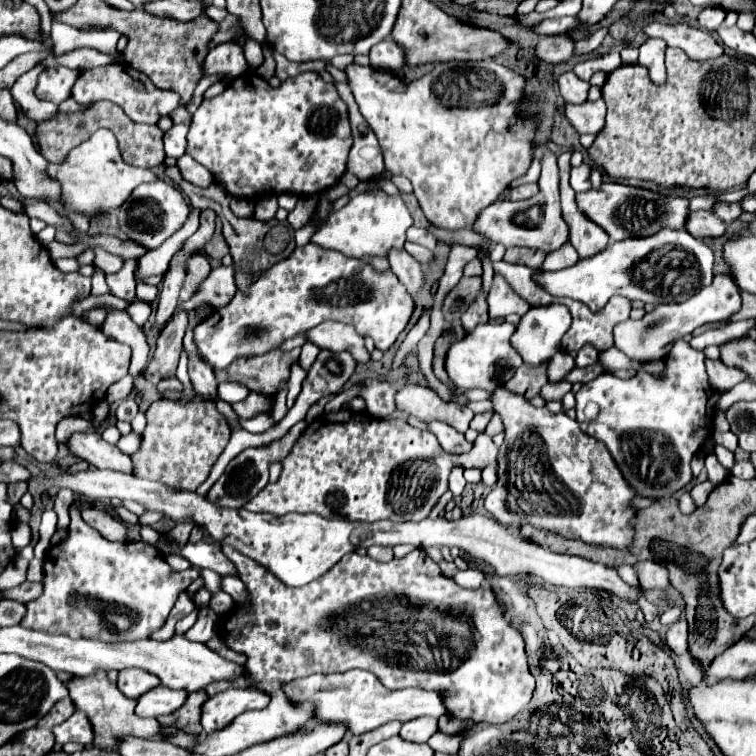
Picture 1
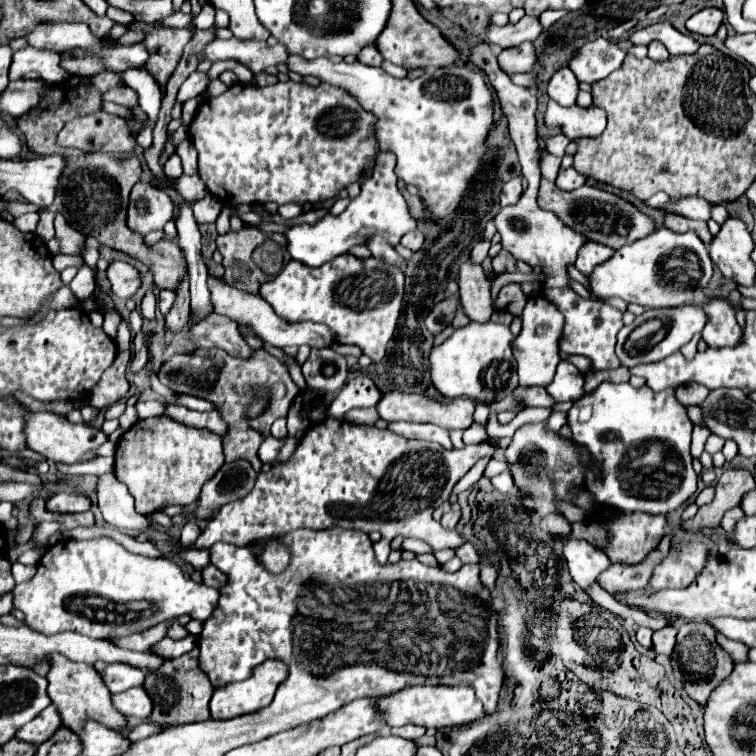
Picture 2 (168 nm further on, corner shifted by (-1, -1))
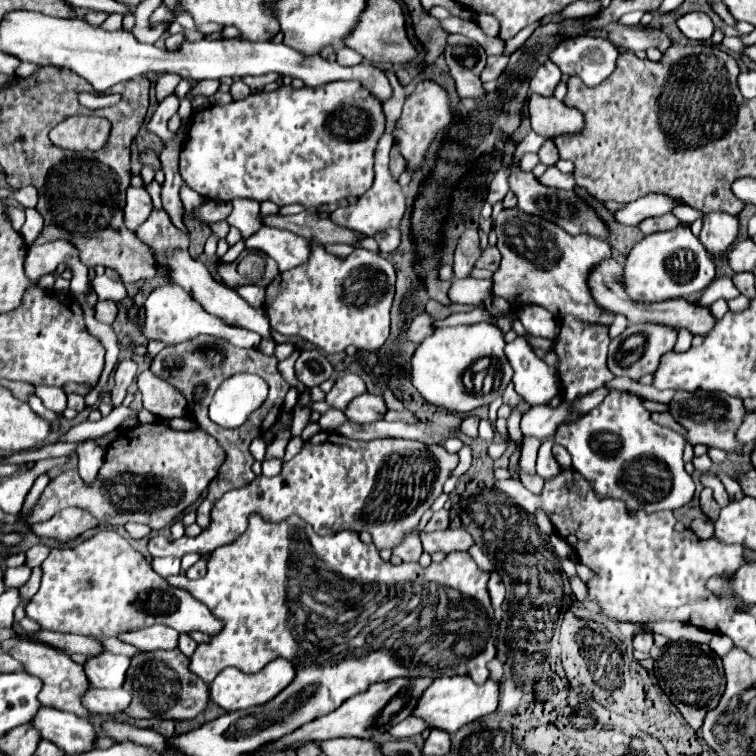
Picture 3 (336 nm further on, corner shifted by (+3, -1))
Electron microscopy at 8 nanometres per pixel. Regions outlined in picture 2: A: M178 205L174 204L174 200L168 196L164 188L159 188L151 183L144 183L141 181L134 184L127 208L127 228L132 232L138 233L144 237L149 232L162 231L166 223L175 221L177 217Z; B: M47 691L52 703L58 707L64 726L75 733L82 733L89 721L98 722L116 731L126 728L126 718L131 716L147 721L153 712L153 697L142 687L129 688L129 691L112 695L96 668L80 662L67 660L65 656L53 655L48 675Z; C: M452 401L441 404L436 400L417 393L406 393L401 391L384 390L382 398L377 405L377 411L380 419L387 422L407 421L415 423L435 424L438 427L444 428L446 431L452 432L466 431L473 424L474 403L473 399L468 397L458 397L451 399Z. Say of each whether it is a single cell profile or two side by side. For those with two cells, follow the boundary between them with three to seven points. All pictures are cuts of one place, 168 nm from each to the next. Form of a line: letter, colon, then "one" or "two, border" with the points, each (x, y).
A: one
B: two, border (112, 695), (113, 706), (126, 717)
C: one

